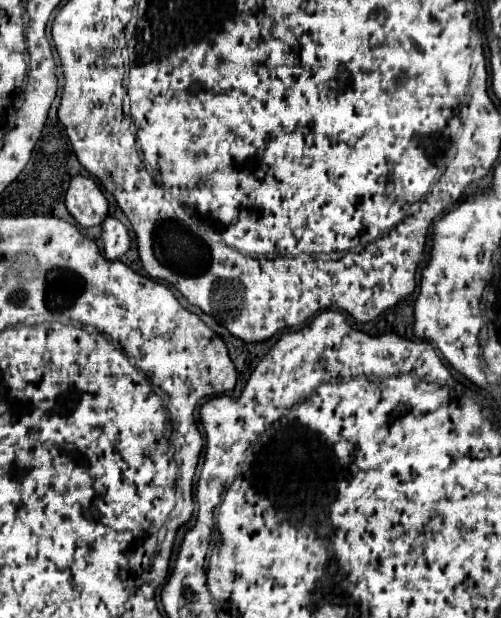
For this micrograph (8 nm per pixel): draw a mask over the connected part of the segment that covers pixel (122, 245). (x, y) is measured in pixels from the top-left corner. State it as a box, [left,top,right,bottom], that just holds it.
[100,216,130,260]

